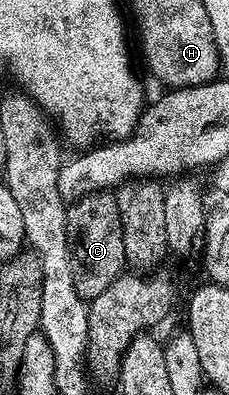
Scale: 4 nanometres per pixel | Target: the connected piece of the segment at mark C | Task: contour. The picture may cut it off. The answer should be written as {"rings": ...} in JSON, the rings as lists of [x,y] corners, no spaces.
{"rings":[[[95,191],[76,200],[67,211],[67,241],[71,249],[71,273],[75,277],[75,289],[91,300],[99,297],[111,281],[126,270],[123,249],[123,225],[119,217],[117,200],[109,191]]]}

